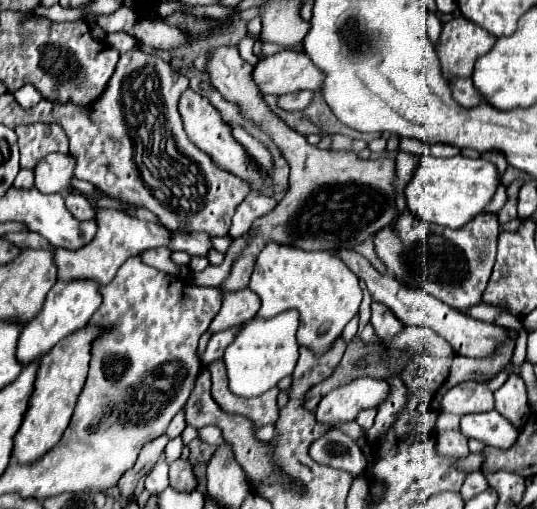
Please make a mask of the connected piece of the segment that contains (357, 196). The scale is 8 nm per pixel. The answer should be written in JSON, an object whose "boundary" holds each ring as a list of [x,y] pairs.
{"boundary":[[[217,48],[211,54],[207,72],[211,76],[211,84],[221,92],[221,96],[235,104],[245,120],[251,120],[275,142],[291,168],[289,192],[271,214],[255,220],[251,226],[251,230],[255,230],[255,238],[235,260],[229,278],[221,284],[221,290],[247,288],[255,258],[267,240],[291,244],[303,250],[333,252],[337,248],[351,248],[355,242],[371,238],[377,230],[391,224],[397,212],[395,158],[363,160],[351,150],[321,150],[309,144],[305,136],[289,128],[267,106],[263,92],[259,92],[259,88],[255,88],[255,80],[251,80],[251,68],[253,66],[239,56],[237,48]]]}

